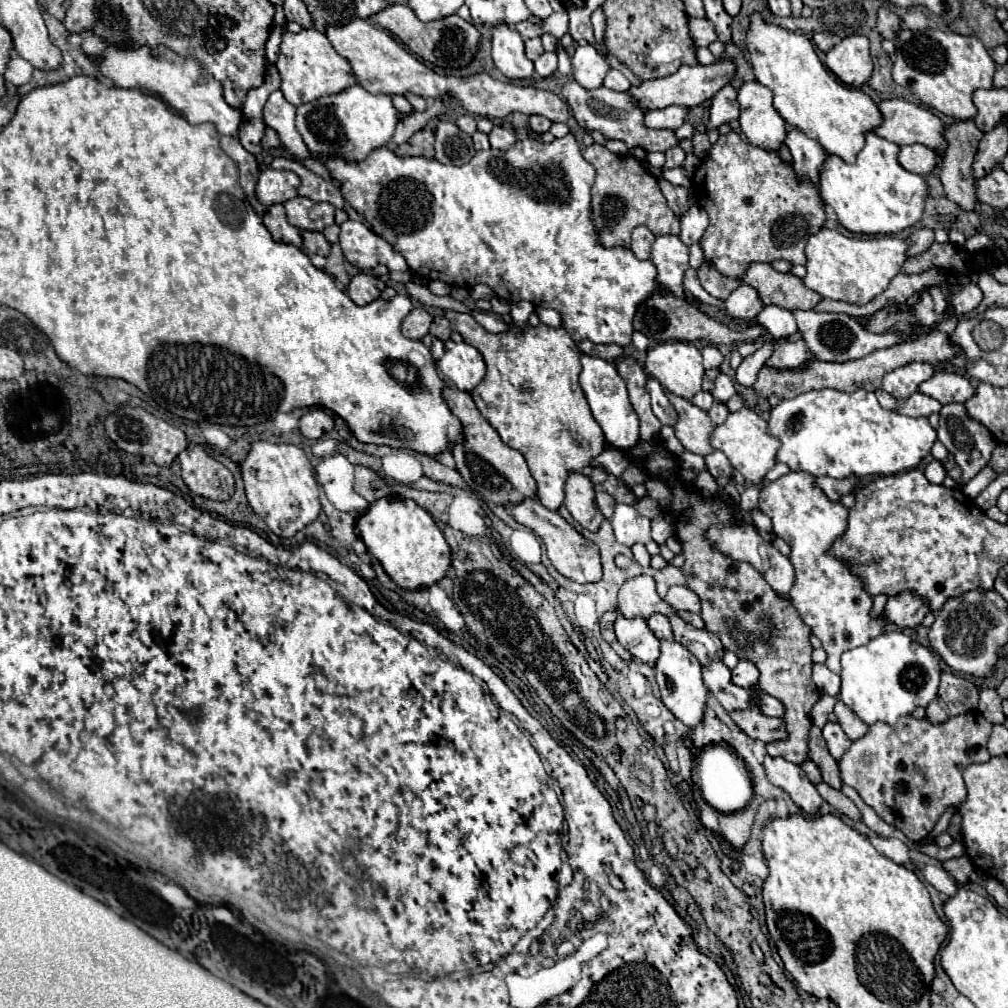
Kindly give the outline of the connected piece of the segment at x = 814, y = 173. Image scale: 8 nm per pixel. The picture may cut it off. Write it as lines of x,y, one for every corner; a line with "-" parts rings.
797,127
787,129
785,143
793,155
795,173
799,173
799,177
809,177
815,183
815,177
819,177
819,165
823,163
823,157
827,157
825,149
819,145
819,141
809,139

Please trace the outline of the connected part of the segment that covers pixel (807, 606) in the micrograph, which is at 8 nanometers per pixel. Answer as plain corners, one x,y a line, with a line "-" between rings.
791,471
787,475
783,475
781,479
777,479
775,483
765,483
761,489
761,497
759,497
759,509
771,517
773,521
773,531
777,537
785,539
791,547
791,563
795,567
795,583
791,587
791,603
795,605
795,609
799,611
801,619
811,627
813,635
817,639
821,639
823,649
827,651
827,661
825,665
833,671
833,673
841,673
841,655
849,649
867,645
871,639
879,637
881,633
885,633
889,621
887,615
881,613
879,617
871,615
871,607
873,607
873,597
867,593
865,583
859,575
855,575
849,565
831,555
831,547
837,539
841,539
847,531
847,507
841,501
831,501
821,487
815,483
815,477
811,473
805,471

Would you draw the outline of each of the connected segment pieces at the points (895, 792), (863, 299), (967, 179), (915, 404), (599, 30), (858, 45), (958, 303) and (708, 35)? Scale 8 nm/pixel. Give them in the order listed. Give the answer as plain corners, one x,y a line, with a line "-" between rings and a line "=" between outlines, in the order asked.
981,713
957,715
945,723
931,723
929,719
915,719
911,715
901,717
893,727
875,723
869,727
867,735
855,739
849,751
839,759
841,781
853,787
883,821
901,829
911,841
921,841
933,831
947,807
965,801
967,791
963,783
963,771
967,765
985,763
991,757
987,751
991,727
993,725
=
823,227
817,235
811,235
805,253
807,253
807,275
803,283
827,299
847,301
865,305
881,295
891,279
901,271
907,259
909,245
905,239
895,235
871,237
871,239
851,239
839,231
=
965,119
965,121
945,125
943,137
947,141
947,149
939,157
939,171
941,171
939,177
941,177
945,195
951,197
951,201
955,201
957,205
963,205
963,209
973,209
975,203
977,203
975,179
973,179
973,157
977,153
977,145
979,145
979,141
983,137
983,131
979,131
975,127
973,119
=
877,389
875,391
879,403
883,405
883,409
889,409
889,411
897,411
897,413
903,413
903,415
909,415
909,417
927,417
931,413
939,413
941,411
941,403
925,393
913,393
907,401
895,401
895,397
891,397
887,391
883,389
=
597,9
591,17
591,23
593,23
593,29
595,29
595,41
601,43
603,41
603,29
605,29
605,17
603,17
603,11
=
863,35
845,37
835,45
825,59
827,67
849,87
861,87
873,73
873,61
869,55
869,39
=
967,283
963,285
957,293
953,293
953,303
951,307
959,313
959,315
965,315
965,313
971,313
973,309
977,309
977,305
983,301
983,291
979,289
977,283
=
689,17
687,25
689,25
689,35
697,47
707,47
709,43
713,43
717,39
715,31
711,29
711,23
707,19

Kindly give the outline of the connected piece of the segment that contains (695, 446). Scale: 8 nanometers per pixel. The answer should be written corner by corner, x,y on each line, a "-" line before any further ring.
669,392
666,394
679,415
679,421
675,423
675,437
681,441
681,445
697,455
711,453
709,433
713,427
709,415
682,397

